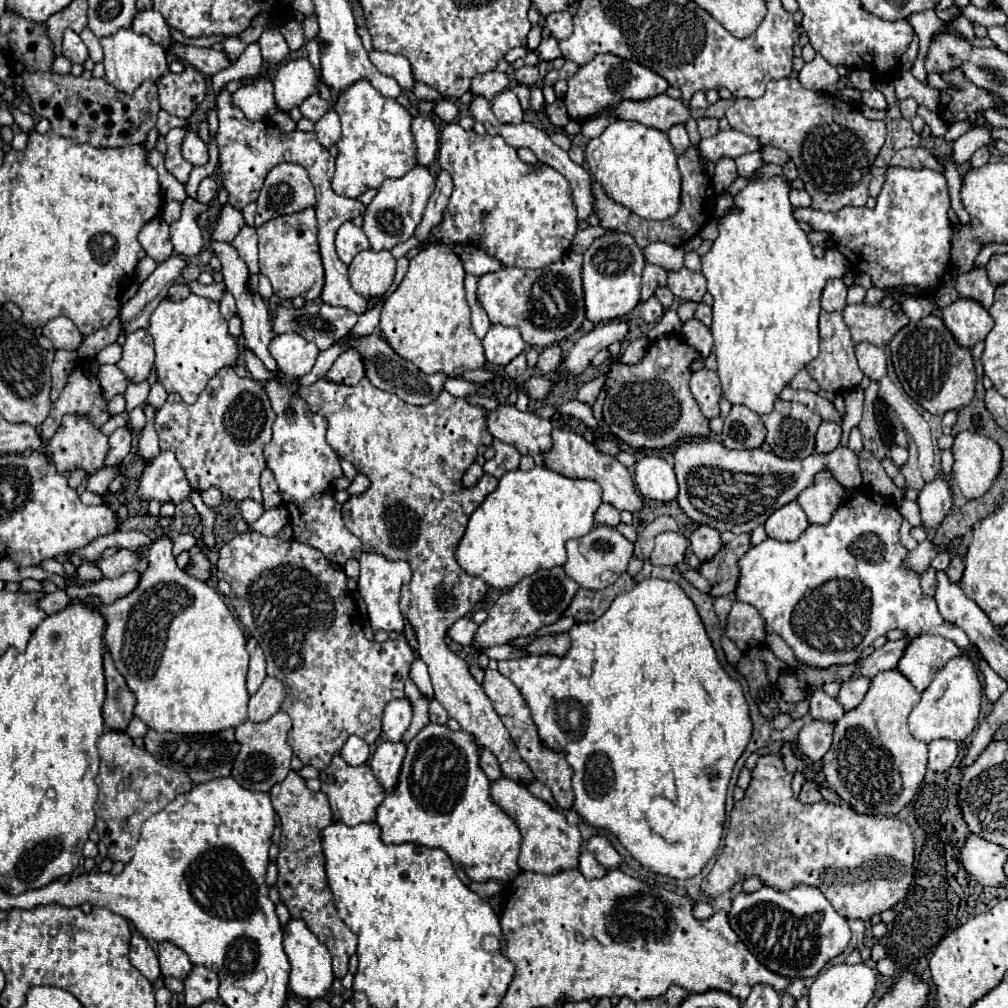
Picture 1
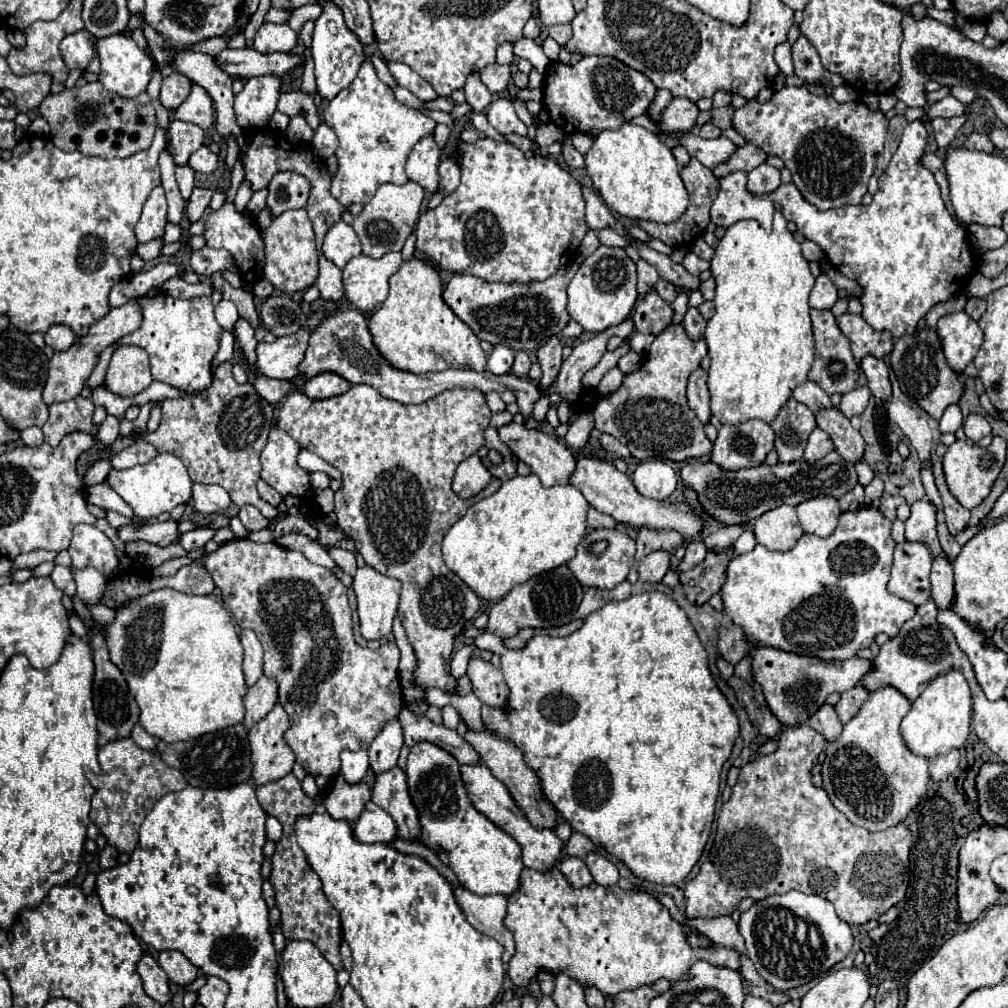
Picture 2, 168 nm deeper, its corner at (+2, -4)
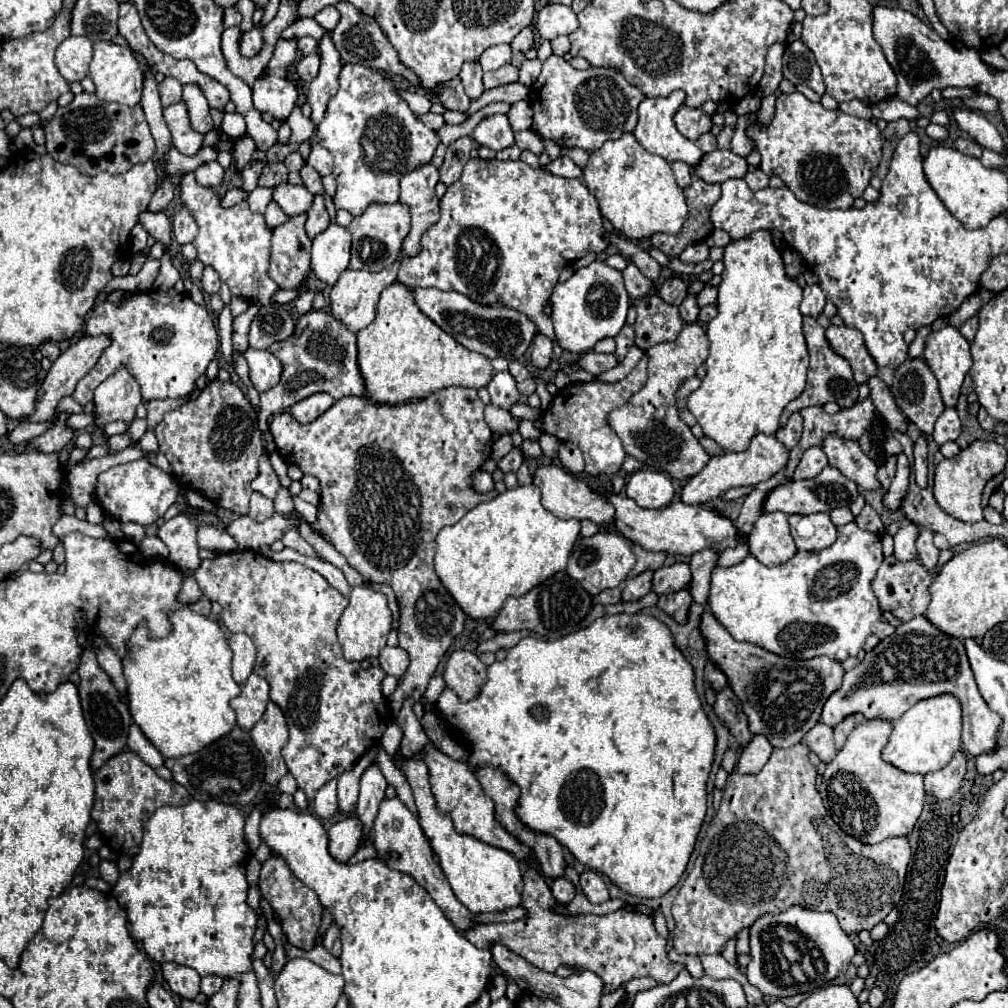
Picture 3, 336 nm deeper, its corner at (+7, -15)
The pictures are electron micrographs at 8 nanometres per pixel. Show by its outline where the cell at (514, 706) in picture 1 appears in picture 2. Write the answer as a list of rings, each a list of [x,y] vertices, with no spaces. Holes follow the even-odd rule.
[[[473,656],[467,666],[467,676],[471,678],[473,694],[483,704],[487,704],[487,706],[507,704],[507,684],[497,666]]]

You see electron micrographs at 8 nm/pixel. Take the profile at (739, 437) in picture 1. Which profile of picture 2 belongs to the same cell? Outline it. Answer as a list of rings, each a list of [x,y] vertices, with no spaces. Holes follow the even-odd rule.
[[[747,420],[743,424],[725,424],[713,444],[711,462],[723,470],[741,470],[763,464],[765,456],[775,448],[775,432],[763,420]]]

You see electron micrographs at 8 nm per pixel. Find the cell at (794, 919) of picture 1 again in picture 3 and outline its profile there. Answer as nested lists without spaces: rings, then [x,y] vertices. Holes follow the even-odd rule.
[[[790,907],[776,915],[762,915],[750,927],[750,963],[746,969],[748,983],[760,989],[762,995],[774,995],[778,999],[798,995],[798,993],[812,993],[814,989],[826,985],[840,973],[844,973],[856,953],[854,943],[850,937],[840,929],[836,917],[832,913],[810,911],[804,907]]]

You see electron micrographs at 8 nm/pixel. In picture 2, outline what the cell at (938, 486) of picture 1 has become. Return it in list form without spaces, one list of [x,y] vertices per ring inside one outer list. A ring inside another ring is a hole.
[[[917,500],[911,504],[911,516],[905,520],[905,540],[923,542],[931,550],[931,556],[941,554],[935,530],[935,506],[931,502]]]

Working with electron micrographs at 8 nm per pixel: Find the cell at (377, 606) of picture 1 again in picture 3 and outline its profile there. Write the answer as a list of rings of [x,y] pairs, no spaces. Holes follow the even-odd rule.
[[[366,585],[352,587],[350,603],[344,609],[340,625],[338,625],[338,641],[344,649],[344,657],[348,661],[362,661],[368,657],[376,657],[378,651],[386,645],[390,623],[392,623],[392,613],[388,609],[388,601],[384,593],[376,593]]]

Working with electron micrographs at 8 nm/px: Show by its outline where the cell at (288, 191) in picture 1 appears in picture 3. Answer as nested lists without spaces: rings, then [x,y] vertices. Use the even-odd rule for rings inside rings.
[[[280,183],[274,187],[272,199],[278,203],[278,207],[282,207],[282,211],[286,211],[288,217],[294,217],[308,211],[308,207],[312,205],[312,197],[314,195],[304,185]]]

